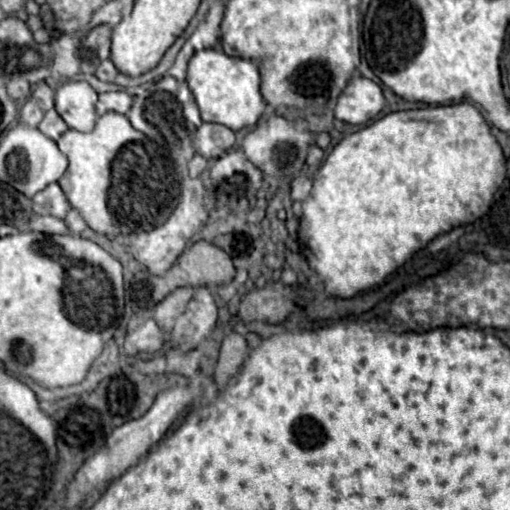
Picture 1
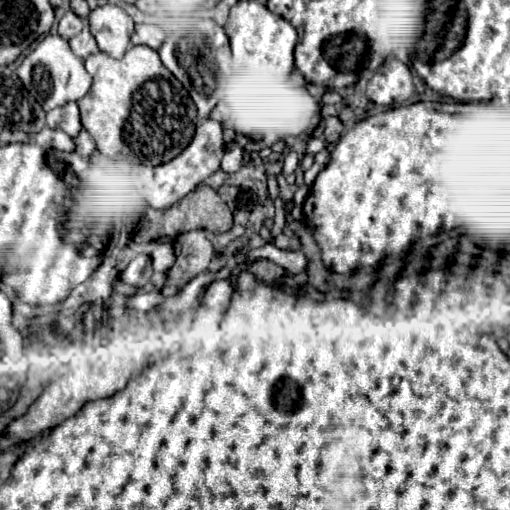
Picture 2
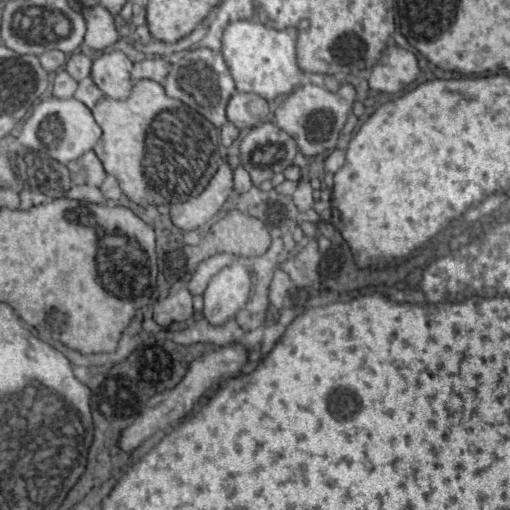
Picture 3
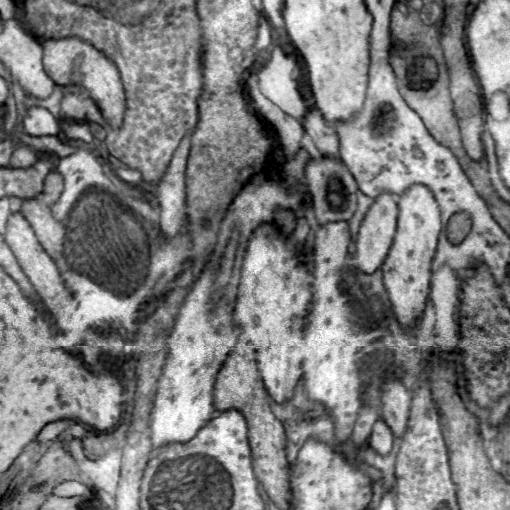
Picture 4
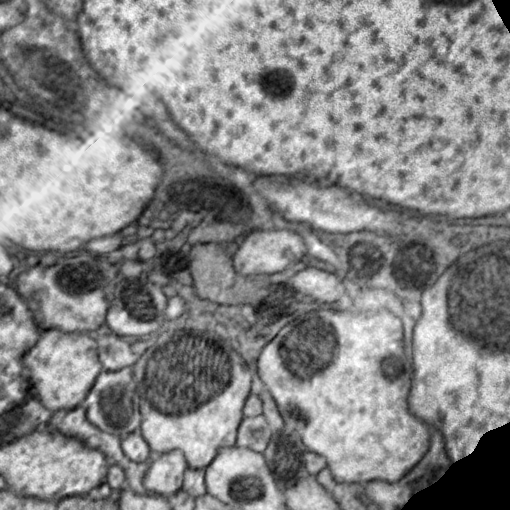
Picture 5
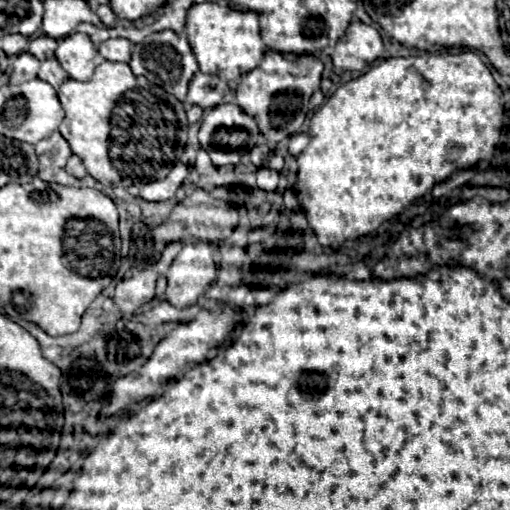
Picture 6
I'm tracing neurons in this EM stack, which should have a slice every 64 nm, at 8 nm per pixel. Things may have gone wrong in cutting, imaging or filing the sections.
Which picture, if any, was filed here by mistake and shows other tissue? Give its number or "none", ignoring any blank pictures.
4

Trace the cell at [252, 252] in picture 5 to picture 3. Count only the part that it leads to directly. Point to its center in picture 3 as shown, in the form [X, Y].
[230, 291]

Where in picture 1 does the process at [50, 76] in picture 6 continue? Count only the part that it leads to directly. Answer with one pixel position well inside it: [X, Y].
[53, 127]

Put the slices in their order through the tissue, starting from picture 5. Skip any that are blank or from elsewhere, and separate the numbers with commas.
5, 6, 3, 1, 2

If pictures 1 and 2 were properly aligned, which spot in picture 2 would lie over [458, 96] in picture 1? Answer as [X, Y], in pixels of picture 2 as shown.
[488, 98]

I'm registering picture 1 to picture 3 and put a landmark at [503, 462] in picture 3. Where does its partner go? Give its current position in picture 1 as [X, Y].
[470, 492]

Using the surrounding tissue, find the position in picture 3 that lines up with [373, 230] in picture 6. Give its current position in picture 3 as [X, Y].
[408, 253]

